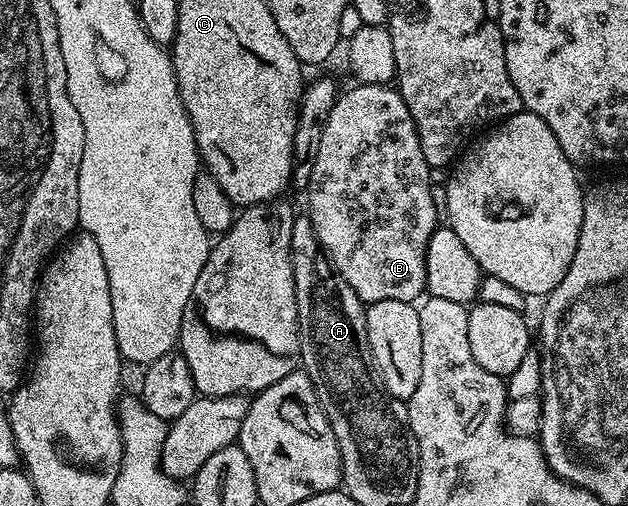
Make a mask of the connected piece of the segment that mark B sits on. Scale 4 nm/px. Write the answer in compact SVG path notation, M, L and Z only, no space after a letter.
M359 83L354 86L349 88L344 95L342 92L336 98L333 109L329 113L329 121L325 121L325 134L321 136L321 146L317 148L317 161L313 161L313 169L309 173L309 181L305 188L307 207L311 210L309 218L317 233L317 241L323 254L327 256L328 261L335 268L335 272L347 282L349 289L353 289L353 293L357 293L357 297L364 305L370 305L377 301L415 303L427 289L427 270L425 269L427 246L431 240L431 234L435 232L441 219L440 212L439 215L435 212L435 195L431 192L433 171L427 166L425 153L421 153L421 141L417 137L415 122L409 113L409 105L405 105L401 93L394 86L382 83Z

